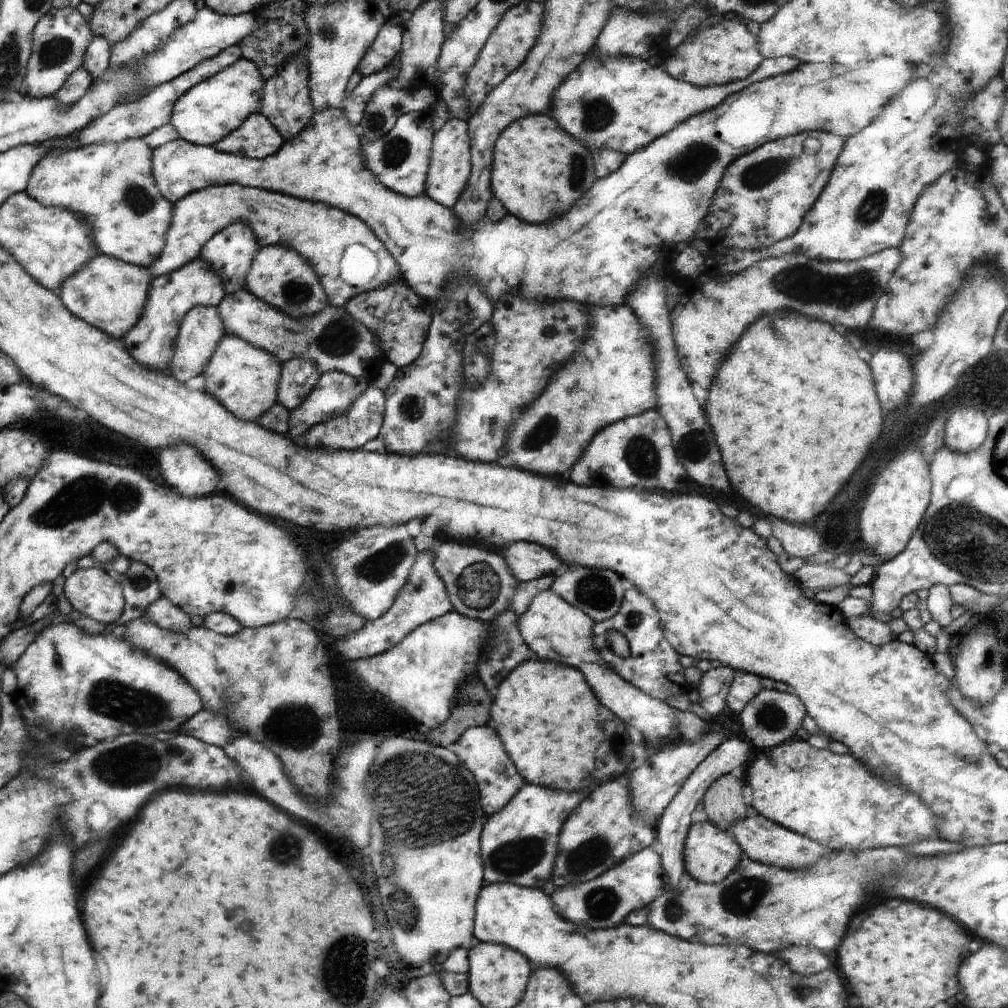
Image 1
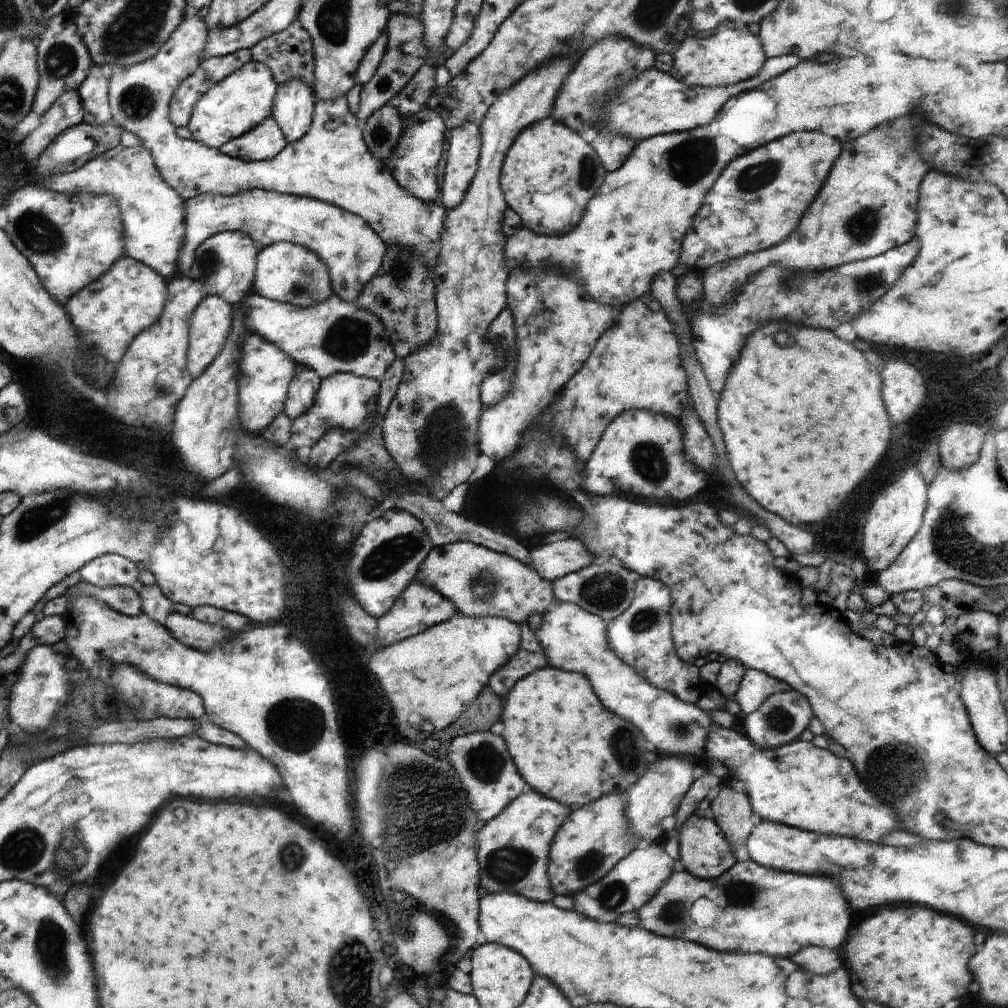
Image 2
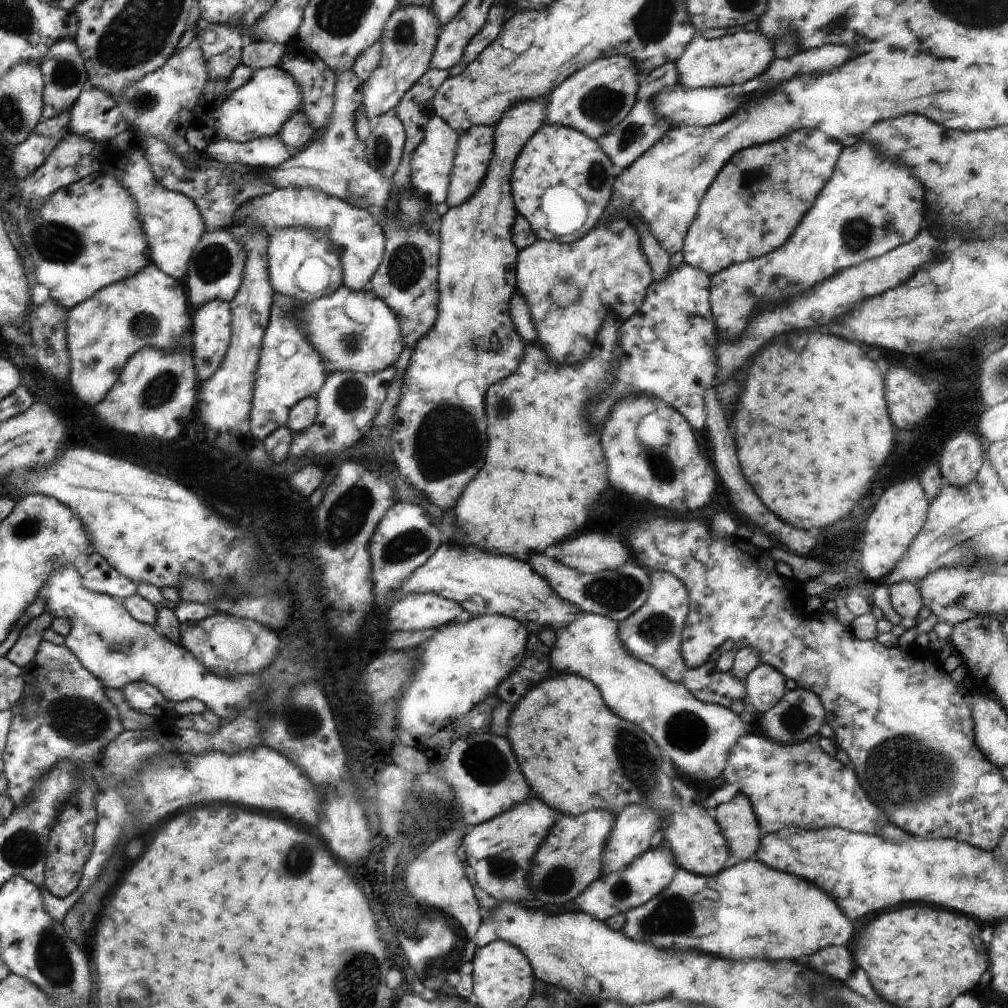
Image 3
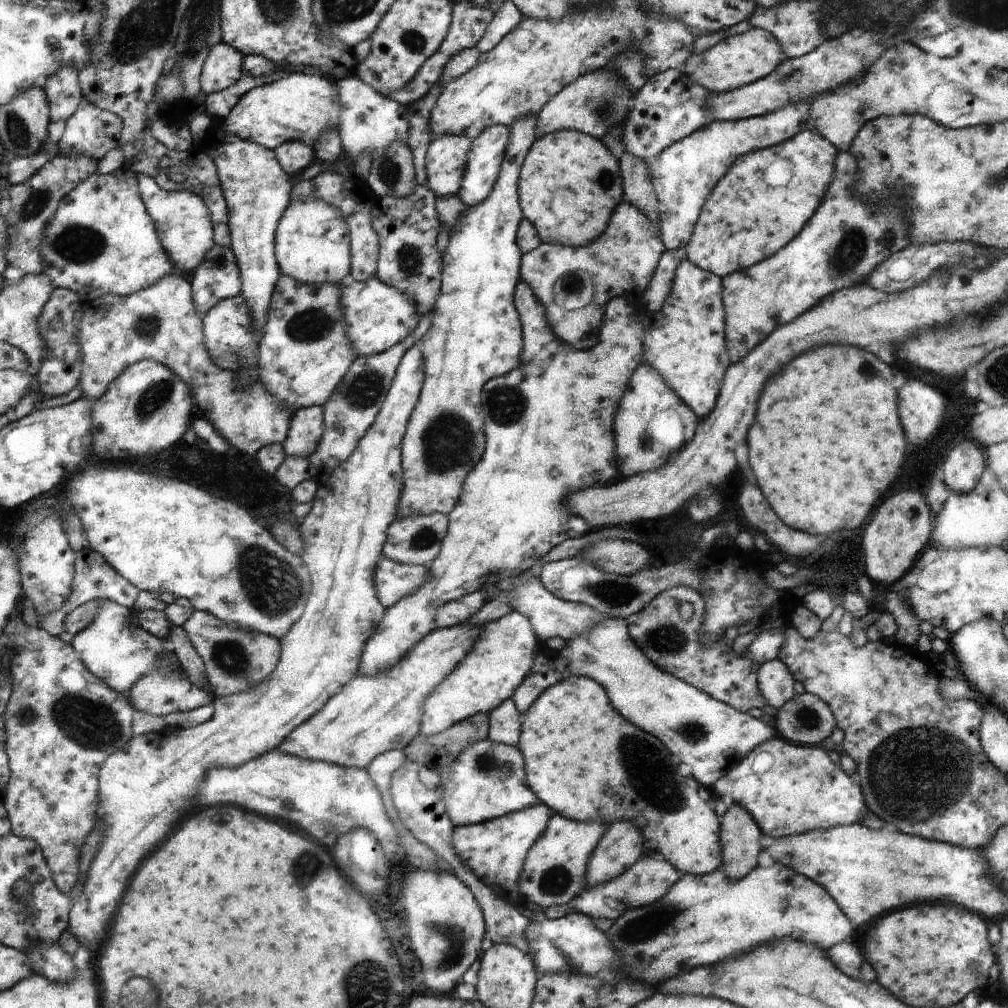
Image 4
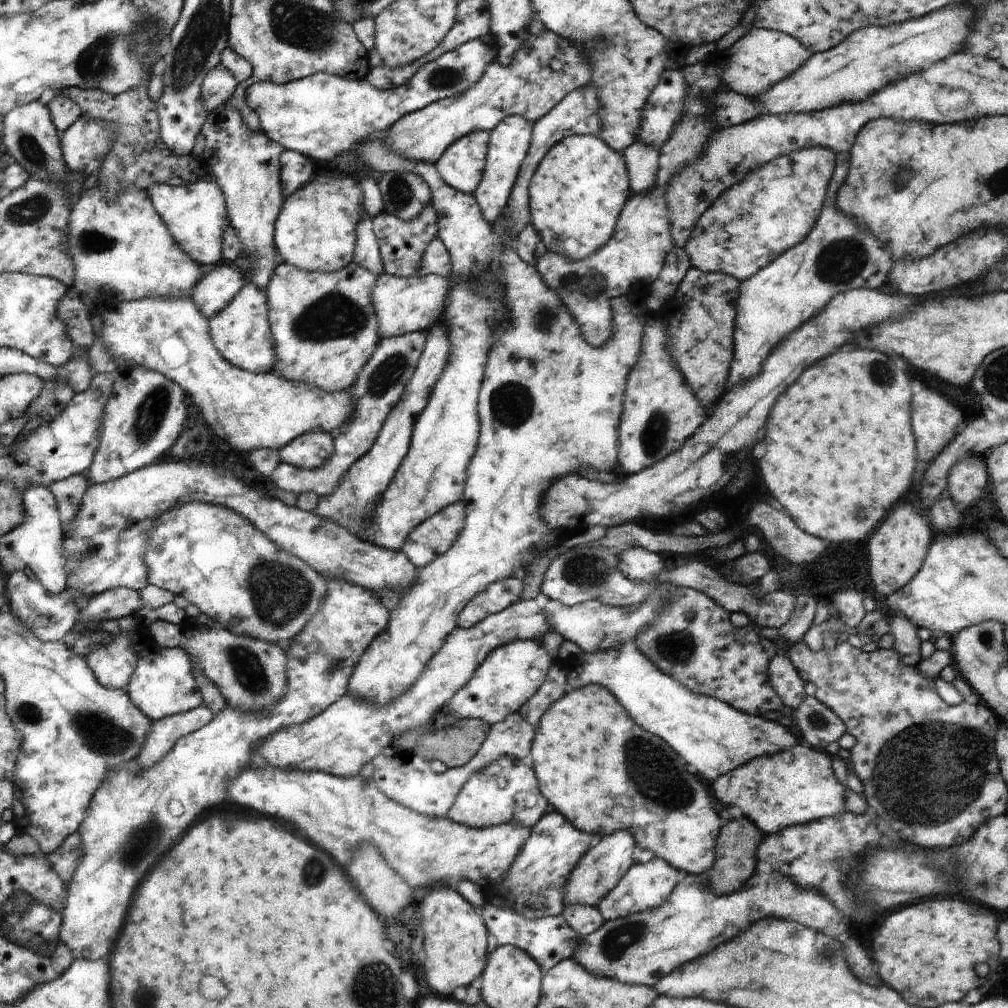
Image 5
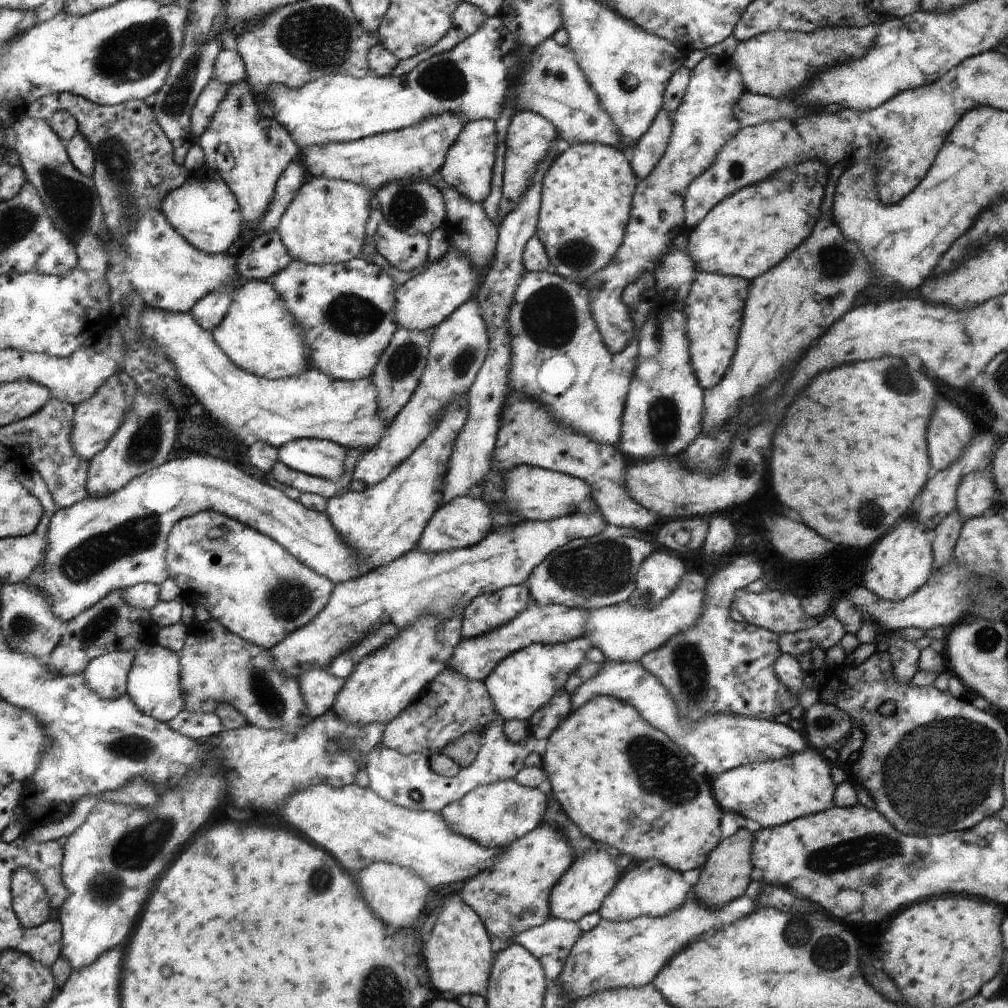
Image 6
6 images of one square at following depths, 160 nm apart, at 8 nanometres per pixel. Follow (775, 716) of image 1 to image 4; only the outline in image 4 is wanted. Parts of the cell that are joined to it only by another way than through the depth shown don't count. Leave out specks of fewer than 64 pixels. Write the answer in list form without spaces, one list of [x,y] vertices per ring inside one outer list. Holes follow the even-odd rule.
[[[797,694],[775,717],[774,729],[778,736],[798,745],[814,745],[831,735],[837,726],[830,707],[816,695]]]

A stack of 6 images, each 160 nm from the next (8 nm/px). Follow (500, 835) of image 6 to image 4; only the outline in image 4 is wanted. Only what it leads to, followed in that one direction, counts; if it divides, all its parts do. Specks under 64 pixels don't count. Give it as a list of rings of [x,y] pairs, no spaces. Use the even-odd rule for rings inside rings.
[[[488,738],[468,746],[442,776],[443,801],[447,815],[456,827],[498,819],[540,804],[539,797],[527,783],[526,761],[518,746],[505,745]]]

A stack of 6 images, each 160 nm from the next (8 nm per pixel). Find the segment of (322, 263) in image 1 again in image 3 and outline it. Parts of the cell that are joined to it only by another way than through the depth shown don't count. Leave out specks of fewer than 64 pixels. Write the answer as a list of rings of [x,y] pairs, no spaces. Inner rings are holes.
[[[310,187],[278,188],[261,197],[254,197],[237,209],[233,222],[260,227],[269,236],[272,231],[282,227],[308,227],[325,232],[342,257],[343,284],[353,291],[362,291],[370,278],[374,278],[378,266],[383,262],[384,244],[387,244],[382,227],[371,212]]]

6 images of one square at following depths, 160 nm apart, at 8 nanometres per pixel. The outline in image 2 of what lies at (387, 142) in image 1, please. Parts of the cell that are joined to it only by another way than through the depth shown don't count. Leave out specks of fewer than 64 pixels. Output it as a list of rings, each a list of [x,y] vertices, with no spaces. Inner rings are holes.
[[[432,107],[418,111],[410,118],[410,122],[392,156],[383,160],[382,164],[409,193],[413,193],[420,200],[435,202],[441,190],[441,166],[446,156],[451,130]]]

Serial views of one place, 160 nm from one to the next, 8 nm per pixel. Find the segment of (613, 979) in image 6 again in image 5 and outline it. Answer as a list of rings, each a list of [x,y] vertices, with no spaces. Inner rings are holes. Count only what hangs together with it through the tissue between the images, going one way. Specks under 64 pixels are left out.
[[[780,871],[770,874],[755,873],[743,884],[741,890],[733,894],[716,896],[709,888],[707,873],[703,875],[688,875],[670,892],[667,900],[658,908],[644,910],[637,914],[628,914],[612,921],[605,921],[596,932],[582,937],[581,943],[574,952],[573,959],[582,968],[586,968],[594,976],[604,976],[622,982],[654,987],[664,977],[674,972],[676,968],[704,956],[724,944],[727,940],[742,934],[751,924],[765,918],[782,919],[812,927],[825,932],[828,936],[844,938],[846,936],[846,917],[828,899],[825,899],[816,889],[804,889]]]

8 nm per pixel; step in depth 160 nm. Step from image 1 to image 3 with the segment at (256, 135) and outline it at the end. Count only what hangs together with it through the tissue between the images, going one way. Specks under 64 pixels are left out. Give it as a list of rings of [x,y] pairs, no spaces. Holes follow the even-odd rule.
[[[276,136],[245,143],[216,140],[208,144],[206,154],[219,163],[242,163],[251,167],[275,169],[291,158],[292,150]]]

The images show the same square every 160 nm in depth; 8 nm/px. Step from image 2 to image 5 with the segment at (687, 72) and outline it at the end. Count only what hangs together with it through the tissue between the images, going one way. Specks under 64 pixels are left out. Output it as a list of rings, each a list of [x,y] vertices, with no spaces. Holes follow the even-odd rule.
[[[752,28],[725,53],[720,69],[723,88],[751,100],[752,96],[766,92],[774,84],[791,76],[810,56],[813,56],[812,52],[788,34],[771,29]]]

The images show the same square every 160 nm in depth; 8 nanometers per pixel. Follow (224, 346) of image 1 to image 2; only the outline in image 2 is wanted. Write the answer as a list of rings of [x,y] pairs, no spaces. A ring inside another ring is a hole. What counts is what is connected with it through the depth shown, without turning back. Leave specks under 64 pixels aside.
[[[258,333],[246,337],[241,346],[241,376],[239,378],[240,430],[254,436],[271,426],[275,416],[283,412],[291,384],[298,375],[298,364],[288,353]]]

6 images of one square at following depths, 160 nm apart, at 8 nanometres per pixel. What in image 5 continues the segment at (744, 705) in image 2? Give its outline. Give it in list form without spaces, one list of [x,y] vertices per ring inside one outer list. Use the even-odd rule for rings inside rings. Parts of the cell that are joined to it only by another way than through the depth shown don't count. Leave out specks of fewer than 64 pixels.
[[[779,652],[770,659],[768,678],[784,706],[795,710],[808,697],[804,692],[805,682],[786,654]]]

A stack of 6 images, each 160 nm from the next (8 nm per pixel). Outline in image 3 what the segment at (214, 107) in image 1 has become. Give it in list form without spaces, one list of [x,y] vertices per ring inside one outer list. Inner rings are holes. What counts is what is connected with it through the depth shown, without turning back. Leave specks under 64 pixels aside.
[[[280,66],[255,69],[252,78],[242,87],[236,89],[199,124],[206,142],[229,140],[245,143],[262,137],[276,137],[283,130],[291,116],[300,112],[303,104],[303,89],[295,77]]]

